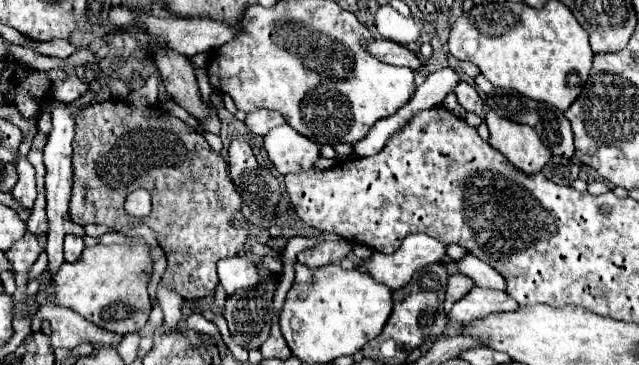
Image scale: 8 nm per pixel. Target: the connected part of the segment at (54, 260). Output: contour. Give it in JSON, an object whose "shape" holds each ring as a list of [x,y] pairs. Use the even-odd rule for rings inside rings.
{"shape":[[[55,102],[53,106],[53,128],[49,132],[47,144],[43,148],[45,156],[45,188],[47,188],[47,220],[49,220],[49,234],[47,234],[47,258],[49,258],[49,272],[57,274],[57,270],[61,268],[61,264],[65,262],[63,258],[63,240],[69,234],[83,234],[83,228],[79,224],[73,224],[69,220],[67,214],[67,204],[69,204],[69,192],[71,192],[71,142],[73,142],[73,130],[75,130],[75,120],[73,120],[73,112],[77,112],[77,108],[67,108],[61,102]]]}

